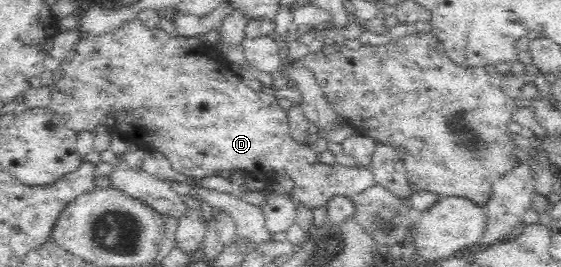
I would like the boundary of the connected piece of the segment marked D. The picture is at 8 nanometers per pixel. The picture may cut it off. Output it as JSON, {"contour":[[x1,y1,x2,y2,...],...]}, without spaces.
{"contour":[[139,19,133,20,131,23,125,24,119,30,107,34,101,38,82,38,76,42,74,47,66,54,62,60,62,65,57,72,56,84,50,87,48,112,58,125,63,125,68,129,74,130,76,133,83,131,95,132,98,126,103,128,113,128,117,130,118,136,123,141,131,144,131,147,137,148,143,152,155,152,161,154,167,161,170,162,173,170,184,174,194,179,202,179,207,176,219,175,223,170,231,170,244,168,249,172,254,172,253,175,265,177,268,173,273,172,274,178,278,179,278,183,282,186,284,176,289,176,291,184,290,188,293,202,299,206,321,207,329,202,331,196,335,194,359,194,371,186,375,186,376,182,371,167,368,166,344,166,338,163,333,165,323,164,318,161,318,156,307,147,300,147,300,145,291,137,289,133,289,117,285,110,281,109,277,98,271,98,269,94,263,92,255,92,251,90,249,84,246,84,237,69,230,63,224,60,217,45,208,45,203,42,203,35,196,35,195,37,185,37,183,35,173,36,169,32,165,32,160,27,147,28]]}

